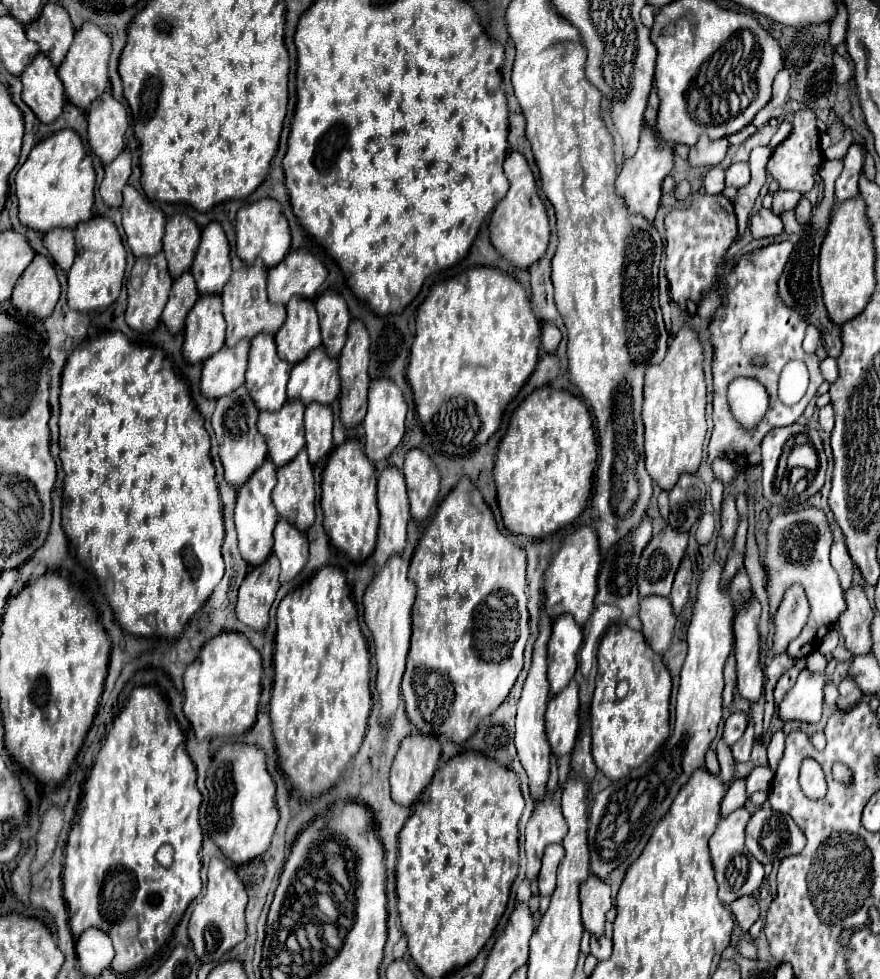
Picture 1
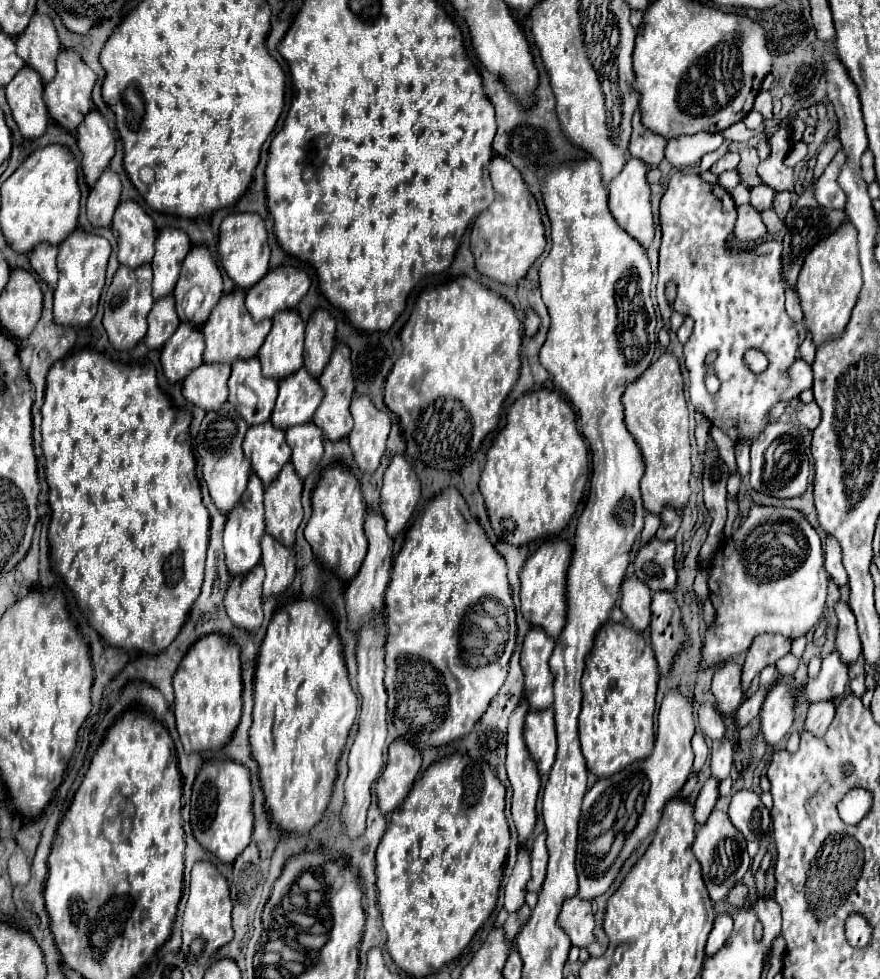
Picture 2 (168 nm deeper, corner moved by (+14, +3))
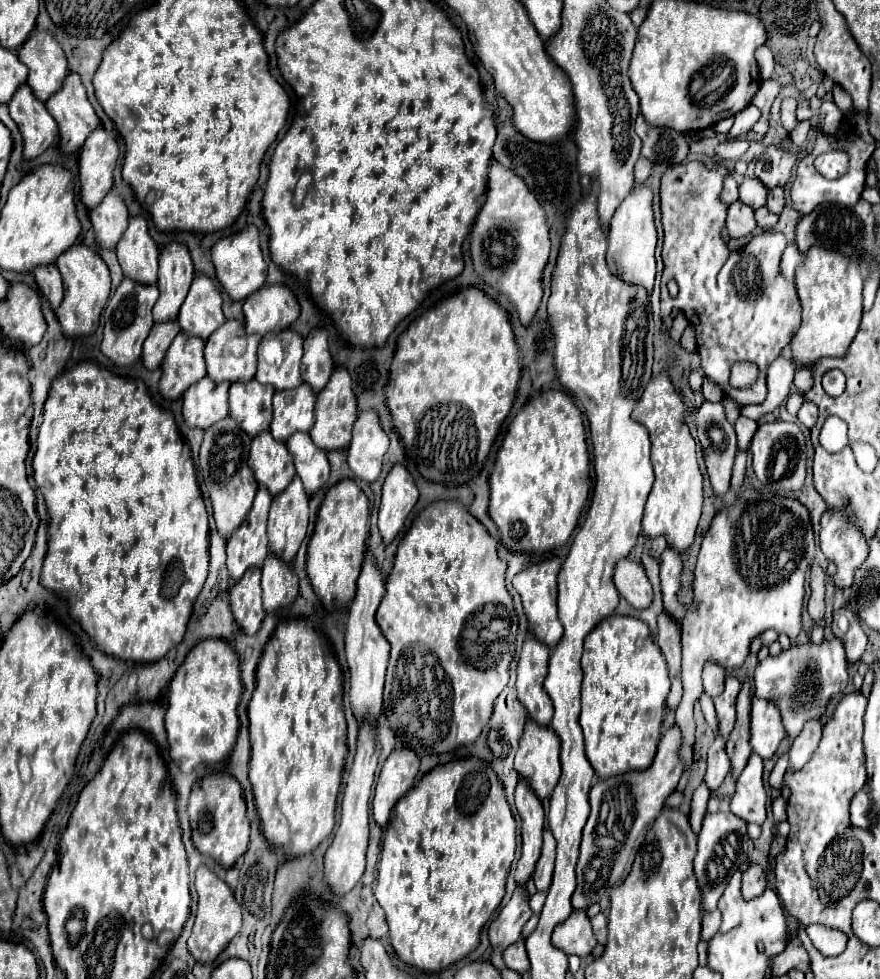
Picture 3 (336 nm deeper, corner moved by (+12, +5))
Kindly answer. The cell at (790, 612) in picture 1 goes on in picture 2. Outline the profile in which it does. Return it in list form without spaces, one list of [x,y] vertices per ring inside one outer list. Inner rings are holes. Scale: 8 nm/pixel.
[[[774,633],[758,635],[746,653],[746,661],[744,661],[744,669],[742,669],[744,671],[742,673],[744,691],[750,687],[750,681],[764,667],[776,665],[776,661],[788,653],[790,653],[790,639],[786,639],[782,635],[774,635]]]

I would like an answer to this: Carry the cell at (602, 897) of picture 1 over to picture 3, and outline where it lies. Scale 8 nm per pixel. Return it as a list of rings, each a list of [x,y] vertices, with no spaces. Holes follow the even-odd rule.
[[[574,911],[564,925],[552,933],[552,945],[562,949],[566,955],[588,957],[596,945],[596,937],[590,927],[590,919],[584,911]]]

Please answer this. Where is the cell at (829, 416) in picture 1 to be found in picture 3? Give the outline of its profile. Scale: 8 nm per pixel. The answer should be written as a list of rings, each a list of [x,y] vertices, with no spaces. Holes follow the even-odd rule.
[[[804,401],[802,403],[802,407],[798,409],[798,421],[804,425],[804,427],[812,427],[814,423],[816,423],[816,415],[818,415],[818,407],[814,405],[814,403],[810,403],[810,401]]]

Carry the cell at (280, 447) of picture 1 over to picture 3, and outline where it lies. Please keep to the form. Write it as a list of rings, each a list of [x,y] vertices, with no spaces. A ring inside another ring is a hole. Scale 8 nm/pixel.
[[[268,431],[252,439],[248,465],[256,481],[264,485],[270,491],[270,495],[278,495],[280,491],[284,491],[296,475],[294,463],[292,463],[292,457],[288,455],[286,445],[276,441]]]

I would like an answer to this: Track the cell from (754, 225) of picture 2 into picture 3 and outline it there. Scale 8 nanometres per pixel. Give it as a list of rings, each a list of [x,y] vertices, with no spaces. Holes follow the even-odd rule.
[[[736,201],[728,205],[728,217],[726,217],[726,229],[730,237],[746,237],[756,229],[754,209]]]

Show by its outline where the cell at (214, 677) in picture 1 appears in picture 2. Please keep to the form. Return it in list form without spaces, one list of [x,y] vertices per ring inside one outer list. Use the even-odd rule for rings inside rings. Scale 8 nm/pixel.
[[[210,633],[188,649],[174,675],[174,715],[186,753],[220,749],[230,739],[242,715],[240,649],[230,637]]]

